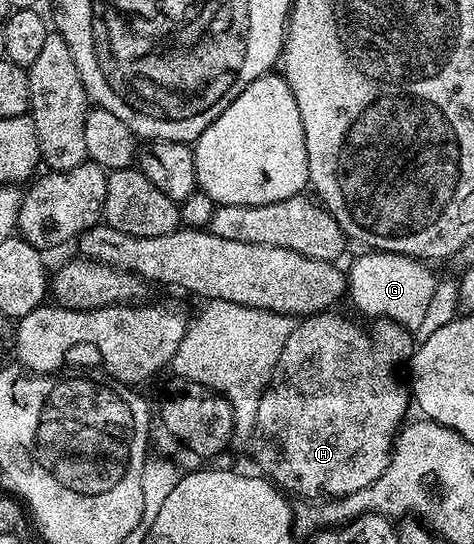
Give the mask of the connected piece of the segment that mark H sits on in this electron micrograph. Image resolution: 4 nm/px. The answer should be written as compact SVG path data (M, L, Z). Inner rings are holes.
M333 314L310 315L302 318L294 326L291 337L287 337L287 345L283 345L283 353L279 357L276 369L273 370L273 378L269 380L268 387L261 395L257 426L253 428L253 439L256 440L256 443L258 442L257 448L253 451L253 459L261 466L260 474L280 488L282 492L288 493L290 496L301 495L297 497L305 501L317 501L322 497L340 499L342 495L359 493L359 489L367 489L375 481L379 481L383 469L387 469L389 464L389 453L393 449L393 440L397 438L406 422L405 410L411 407L410 392L407 390L406 384L405 387L401 384L397 370L400 369L401 363L408 364L412 360L415 350L414 336L395 322L377 321L374 322L374 327L368 331L367 328L360 327L359 324L352 323L351 320L344 319L341 315Z

